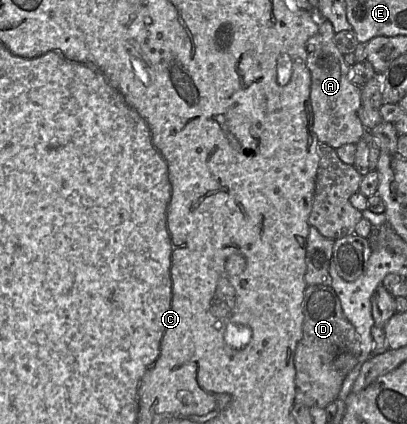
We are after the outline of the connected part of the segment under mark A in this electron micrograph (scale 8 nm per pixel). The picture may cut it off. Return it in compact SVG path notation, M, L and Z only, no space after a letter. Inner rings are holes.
M319 19L319 29L307 41L307 68L310 72L310 102L313 130L318 143L325 143L335 150L346 144L356 144L366 132L358 111L362 106L361 88L352 81L349 66L334 41L334 29L330 21Z

